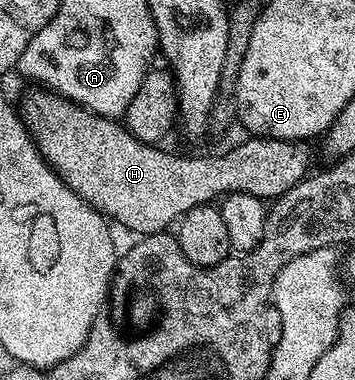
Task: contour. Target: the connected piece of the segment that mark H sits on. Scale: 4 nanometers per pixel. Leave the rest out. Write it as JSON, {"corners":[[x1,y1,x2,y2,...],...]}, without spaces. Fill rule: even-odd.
{"corners":[[30,89,26,96,22,99,22,107,20,103,20,114,23,123,26,124,26,130,29,131,30,136,34,139,34,146,37,147,38,152,46,159,46,164,60,176,68,185,68,189,72,189,76,194,86,203,90,204,94,210,99,211,101,215,105,215,107,220,119,223,122,227,127,227,130,231,135,231,135,236,141,237,143,235,161,235,167,229,173,228,178,220,182,218,184,213,188,213,188,209,196,209,197,207,204,207,213,204,219,197,225,197,231,191,239,191,240,193,252,193,252,197,261,199,263,201,273,201,279,199,284,193,288,193,288,189,292,189,307,175,311,174,312,167,310,162,314,159,314,151,309,142,301,139,264,139,261,137,247,138,247,143,242,143,239,147,234,147,231,151,223,153,219,159,185,159,182,155,173,155,170,151,161,151,161,146,145,143,137,139,134,134,126,130,121,122,105,119,102,115,93,115,86,107,82,107,79,103,73,103,70,99,65,99,63,95,55,95,49,89]]}

